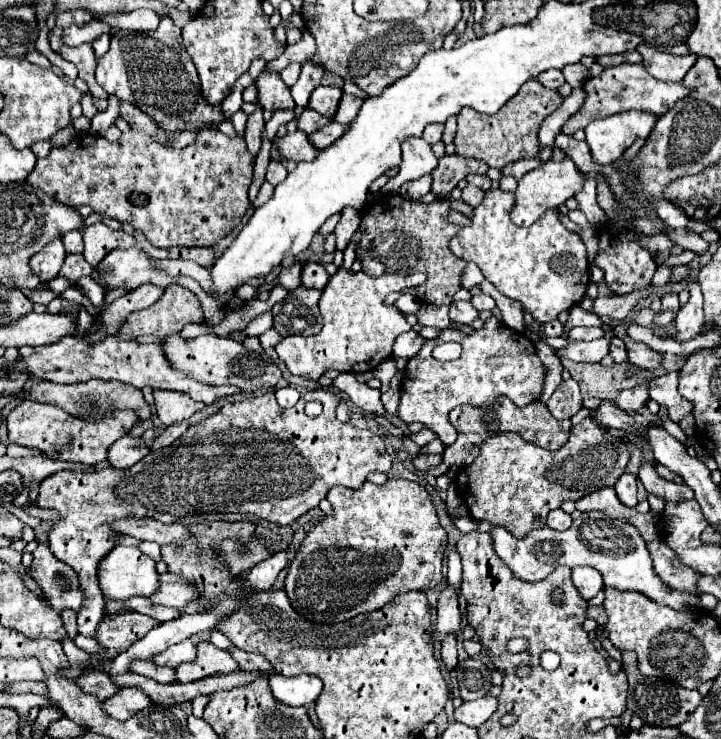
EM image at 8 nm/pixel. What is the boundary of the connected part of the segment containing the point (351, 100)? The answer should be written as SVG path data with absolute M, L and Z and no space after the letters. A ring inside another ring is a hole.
M343 94L341 102L339 102L339 108L337 108L337 114L333 116L333 120L341 122L341 124L349 124L357 116L361 104L363 104L361 98L355 98L351 94Z

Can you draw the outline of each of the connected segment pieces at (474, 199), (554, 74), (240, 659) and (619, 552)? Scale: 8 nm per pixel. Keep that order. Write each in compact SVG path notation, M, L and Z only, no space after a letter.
M467 184L467 186L462 189L462 200L465 200L465 202L467 202L469 206L473 206L473 208L481 204L483 196L485 196L485 192L481 192L477 186L471 184Z
M547 70L547 72L539 74L537 80L539 80L545 88L551 88L551 90L557 90L559 86L565 84L565 78L563 78L563 72L561 72L561 70Z
M227 648L227 652L233 654L235 662L241 666L241 670L259 670L259 672L267 672L267 674L273 674L273 666L261 656L261 654L249 654L249 652L243 652L239 648Z
M593 510L585 512L583 516L575 518L571 528L565 532L551 530L549 526L531 530L525 538L515 538L509 534L503 526L495 526L493 532L493 546L499 554L499 558L513 570L515 578L521 578L525 582L537 582L547 578L557 566L591 566L601 572L605 586L613 586L617 590L633 590L641 592L647 598L669 606L673 610L689 610L693 606L699 606L699 598L671 590L657 578L651 566L649 552L645 548L645 540L639 536L639 532L623 520L611 520L609 516Z

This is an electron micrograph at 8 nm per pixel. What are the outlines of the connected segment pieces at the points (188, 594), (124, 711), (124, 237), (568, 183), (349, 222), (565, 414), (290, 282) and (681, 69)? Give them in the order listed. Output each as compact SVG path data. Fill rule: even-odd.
M161 574L159 576L159 588L157 588L157 594L149 596L149 600L153 604L161 604L161 606L171 606L171 608L183 608L187 606L189 602L195 602L197 600L197 588L187 582L185 578L181 576L175 576L175 574Z
M121 688L115 696L111 696L103 702L105 714L109 714L111 718L117 718L121 722L129 720L131 716L135 716L139 710L143 710L147 706L151 706L151 700L139 688Z
M99 222L83 230L83 242L85 242L83 256L95 268L111 250L131 248L135 244L135 238L123 230L111 230L103 222Z
M565 156L561 162L549 160L543 166L533 168L519 180L519 186L515 190L517 202L515 202L515 208L511 210L511 220L519 226L531 226L547 208L559 208L577 192L581 192L583 184L585 184L585 176L577 170L577 166L569 156Z
M343 210L341 212L341 220L335 228L335 234L337 234L337 250L345 250L351 236L355 234L355 230L359 228L361 224L361 214L357 210Z
M573 378L563 380L549 398L547 408L557 420L571 419L573 414L577 414L583 408L579 384Z
M295 262L293 266L283 268L281 274L277 276L279 284L285 286L287 290L295 290L295 288L301 284L301 270L303 270L303 264L305 264L305 262Z
M645 44L637 46L637 52L641 52L641 56L643 56L645 70L651 76L655 76L657 80L663 80L663 82L681 82L683 76L689 72L689 68L697 62L695 54L673 56L673 54L667 54L667 52L653 50Z

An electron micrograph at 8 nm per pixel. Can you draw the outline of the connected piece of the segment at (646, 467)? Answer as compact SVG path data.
M641 464L639 468L639 480L643 482L643 486L647 488L647 492L661 496L663 500L671 500L671 502L681 502L681 500L693 500L693 490L689 490L689 486L685 484L675 484L669 482L665 478L661 478L655 470L655 464Z

